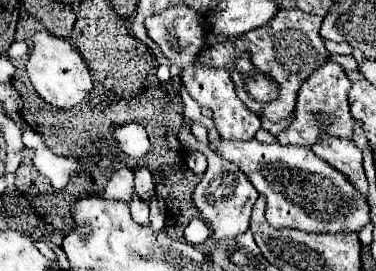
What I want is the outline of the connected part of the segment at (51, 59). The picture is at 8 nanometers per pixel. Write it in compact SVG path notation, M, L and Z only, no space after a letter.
M48 32L34 34L32 52L30 52L26 68L28 68L28 76L36 92L52 106L72 108L88 100L92 94L92 74L84 58L80 56L80 52L76 52L76 48L68 40L62 40Z

